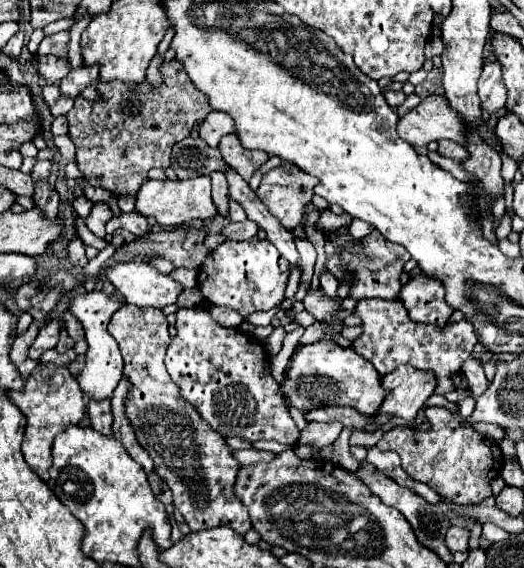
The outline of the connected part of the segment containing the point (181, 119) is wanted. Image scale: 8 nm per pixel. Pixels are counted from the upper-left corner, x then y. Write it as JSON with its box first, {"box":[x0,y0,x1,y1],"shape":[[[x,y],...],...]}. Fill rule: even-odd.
{"box":[67,63,213,197],"shape":[[[163,63],[161,73],[163,87],[95,81],[103,101],[75,99],[75,107],[67,113],[69,137],[77,147],[77,167],[93,187],[107,189],[117,197],[133,197],[141,183],[147,181],[147,171],[153,167],[167,169],[171,165],[171,147],[189,135],[197,119],[203,121],[213,111],[205,95],[193,87],[181,63]]]}

